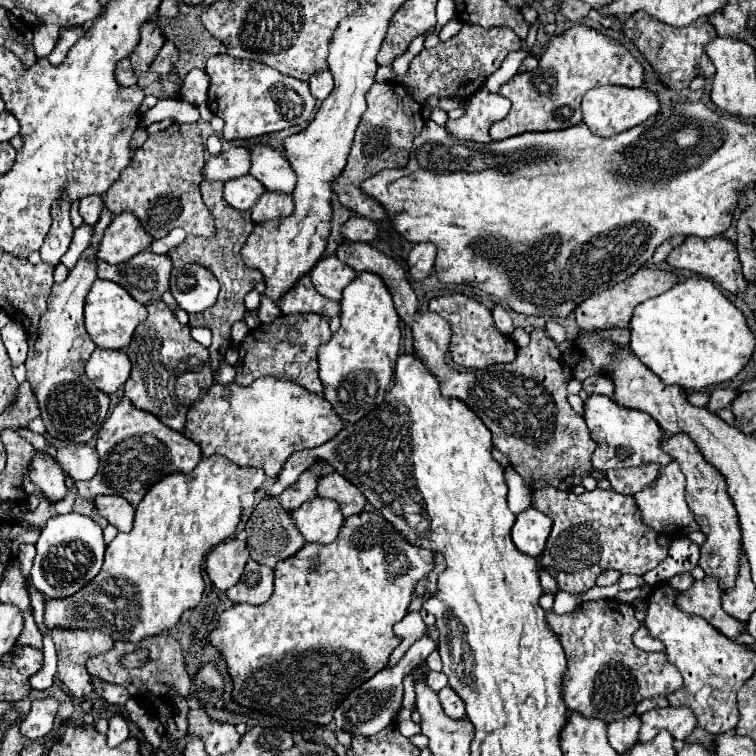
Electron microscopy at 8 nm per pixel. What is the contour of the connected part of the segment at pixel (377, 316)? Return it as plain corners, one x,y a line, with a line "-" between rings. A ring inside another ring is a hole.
359,273
343,289
341,327
317,351
323,397
333,405
343,423
355,423
383,403
393,383
393,369
399,355
399,315
383,281
373,273

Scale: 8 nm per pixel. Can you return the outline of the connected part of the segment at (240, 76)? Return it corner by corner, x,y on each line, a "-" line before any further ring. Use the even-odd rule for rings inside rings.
213,55
207,59
205,71
211,83
209,109
225,121
223,137
227,141
259,137
293,125
303,125
313,113
315,97
309,93
309,83
285,77
263,63
241,61
229,55

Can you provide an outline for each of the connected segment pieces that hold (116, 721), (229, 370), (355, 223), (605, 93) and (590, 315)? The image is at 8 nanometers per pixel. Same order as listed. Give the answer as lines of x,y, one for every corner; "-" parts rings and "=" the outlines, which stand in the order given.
113,715
109,719
109,731
107,731
107,745
109,747
117,747
119,743
123,743
129,737
129,727
127,721
121,715
=
221,361
219,369
215,371
215,383
221,383
221,385
227,385
235,379
235,369
227,363
227,361
=
351,217
341,227
341,237
351,243
371,243
379,237
379,229
373,221
365,217
=
595,87
587,91
587,95
581,101
581,111
583,111
583,123
591,129
591,133
601,135
601,137
611,137
621,131
627,131
639,123
643,123
647,117
655,115
659,111
659,101
655,93
647,91
645,87
639,89
629,89
629,87
=
639,269
635,275
627,277
625,281
591,295
589,299
585,299
583,303
577,305
575,309
575,317
577,317
577,325
583,329
613,329
613,327
627,327
629,319
633,315
633,309
643,303
643,299
651,299
661,295
663,291
671,289
675,283
679,283
679,277
669,273
669,271
661,271
661,269

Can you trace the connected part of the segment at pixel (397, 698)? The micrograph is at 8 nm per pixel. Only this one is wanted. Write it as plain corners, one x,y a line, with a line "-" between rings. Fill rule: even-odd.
423,637
417,639
411,649
405,653
405,657
397,663
397,667
393,669
383,669
377,675
373,675
369,681
365,681
361,687
357,687
337,709
335,709
335,723
337,729
349,731
349,733
361,733
365,737
379,733
381,729
385,729
387,725
391,725
397,719
397,711
401,709
401,701
403,701
403,677
417,667
419,663
423,663
427,659
427,655
435,649
433,639

